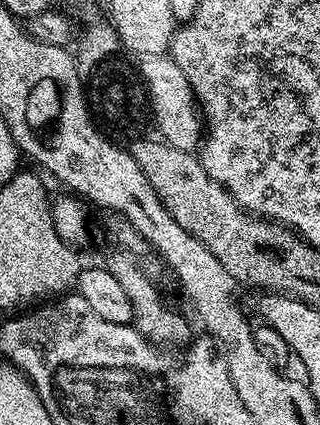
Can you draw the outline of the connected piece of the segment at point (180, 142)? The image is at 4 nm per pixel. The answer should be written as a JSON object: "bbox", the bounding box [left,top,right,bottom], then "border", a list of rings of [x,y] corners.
{"bbox":[138,55,202,153],"border":[[[171,55],[146,56],[139,61],[138,76],[146,89],[150,120],[156,123],[159,139],[183,152],[195,153],[202,143],[202,112],[188,84],[186,74],[178,70]]]}

